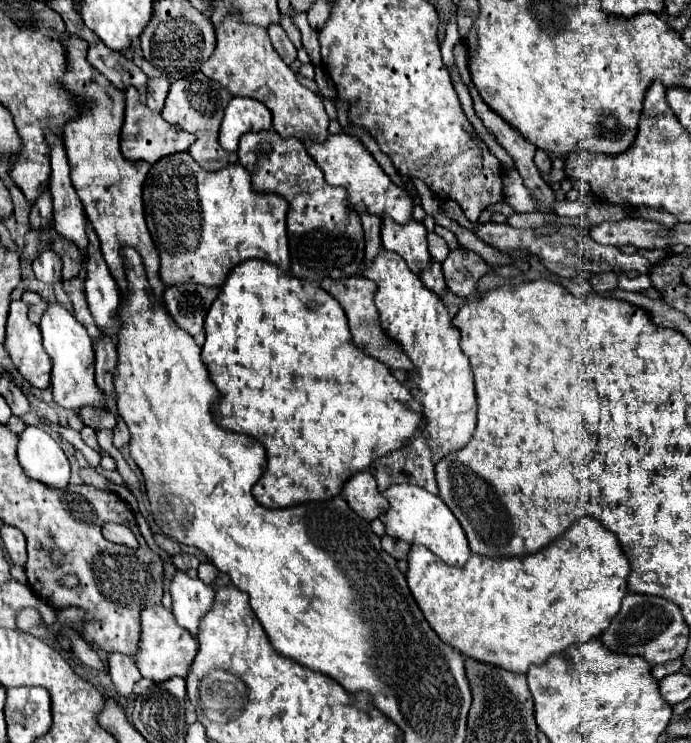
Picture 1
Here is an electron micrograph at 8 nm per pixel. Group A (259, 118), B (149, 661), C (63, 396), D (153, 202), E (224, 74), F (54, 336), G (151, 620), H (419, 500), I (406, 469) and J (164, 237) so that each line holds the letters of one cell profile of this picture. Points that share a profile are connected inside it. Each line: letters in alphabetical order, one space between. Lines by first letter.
A
B G
C F
D J
E
H
I

